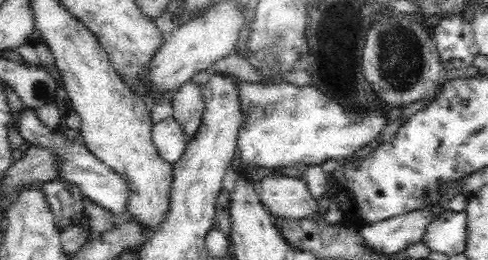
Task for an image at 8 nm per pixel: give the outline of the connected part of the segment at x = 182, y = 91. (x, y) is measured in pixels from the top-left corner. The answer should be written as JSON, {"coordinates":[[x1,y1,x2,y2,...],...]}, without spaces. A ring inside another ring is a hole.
{"coordinates":[[195,82,181,85,172,95,173,117,184,134,185,146,189,145,201,127,205,102,203,88]]}

